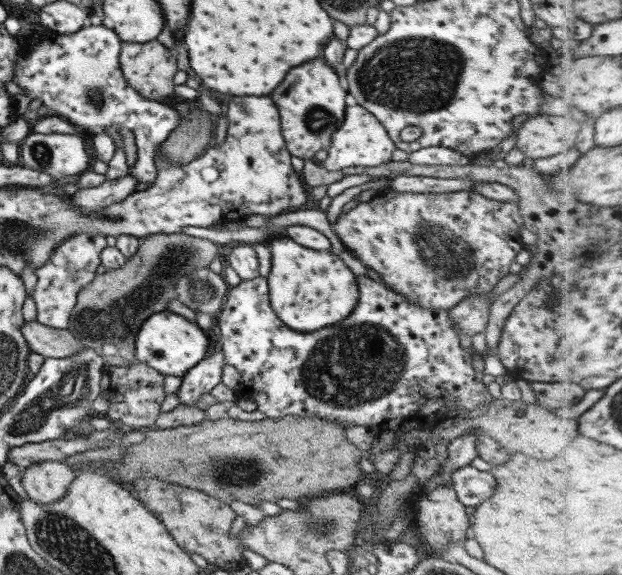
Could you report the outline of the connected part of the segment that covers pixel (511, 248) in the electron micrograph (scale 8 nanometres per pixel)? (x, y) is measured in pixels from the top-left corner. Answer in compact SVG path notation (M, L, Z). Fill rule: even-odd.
M388 190L380 195L374 196L368 202L359 203L348 213L340 214L335 222L331 223L332 230L340 238L342 244L348 252L356 256L363 264L366 264L372 270L375 270L380 278L391 287L392 290L404 295L410 302L421 306L422 308L436 308L448 311L454 308L461 300L467 296L478 294L480 292L492 291L494 286L509 274L508 267L516 260L518 252L525 246L520 237L520 228L523 225L523 216L520 213L519 205L513 202L500 202L492 200L490 197L484 197L474 190L456 191L443 193L418 193L418 192L400 192Z

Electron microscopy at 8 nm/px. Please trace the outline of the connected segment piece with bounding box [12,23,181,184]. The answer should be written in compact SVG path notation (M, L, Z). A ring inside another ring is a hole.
M86 23L74 34L60 34L40 28L39 39L29 48L19 42L13 81L23 92L13 97L13 112L24 115L28 104L38 98L55 114L89 131L105 126L124 126L136 136L137 161L128 174L138 183L154 182L158 175L155 165L157 146L164 143L179 126L179 114L169 105L156 99L144 98L124 78L119 56L123 46L115 30L104 25Z

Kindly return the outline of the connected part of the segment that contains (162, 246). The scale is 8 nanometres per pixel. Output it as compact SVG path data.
M183 232L144 236L140 239L139 249L120 268L96 275L96 278L78 293L67 328L82 347L92 348L101 356L105 366L132 366L135 361L134 342L144 321L157 312L168 310L168 302L177 298L175 284L179 278L197 268L208 267L217 255L221 255L219 245Z

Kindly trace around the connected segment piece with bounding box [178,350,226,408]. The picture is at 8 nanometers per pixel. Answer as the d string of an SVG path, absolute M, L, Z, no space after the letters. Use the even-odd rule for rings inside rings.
M220 350L220 352L210 352L204 360L200 360L192 370L186 372L178 390L180 406L196 407L202 394L209 393L221 384L224 365L226 365L224 354Z

